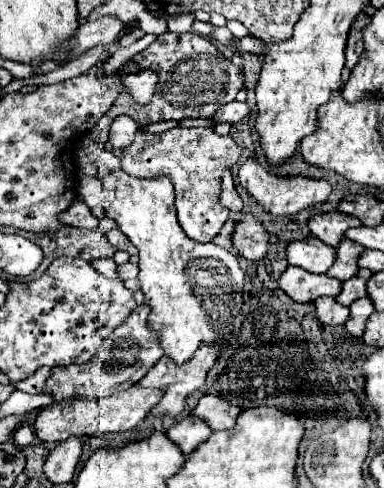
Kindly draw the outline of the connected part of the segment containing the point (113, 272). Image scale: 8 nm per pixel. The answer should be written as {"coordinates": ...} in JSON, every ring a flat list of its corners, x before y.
{"coordinates":[[101,258,95,262,95,268,105,276,105,278,119,278,117,274,117,264,113,262,113,258]]}

